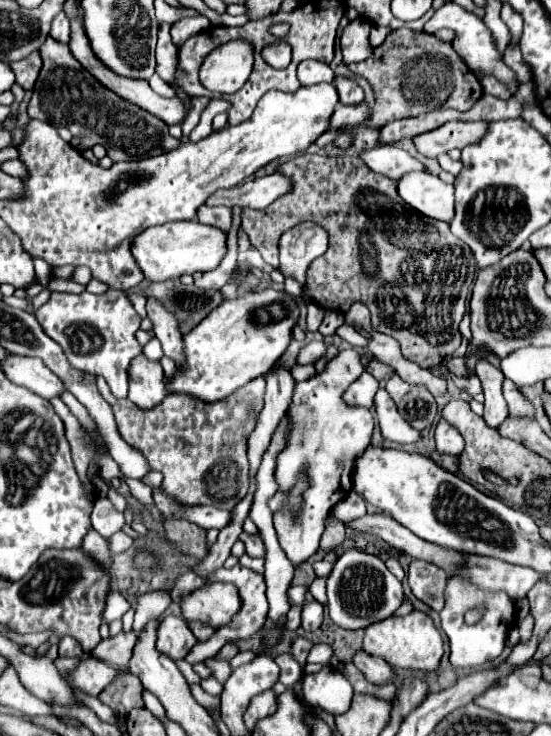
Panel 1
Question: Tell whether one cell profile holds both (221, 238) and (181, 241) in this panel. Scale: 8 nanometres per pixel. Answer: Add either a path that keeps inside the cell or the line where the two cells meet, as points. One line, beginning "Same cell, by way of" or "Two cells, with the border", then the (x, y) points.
Same cell, by way of (196, 240)

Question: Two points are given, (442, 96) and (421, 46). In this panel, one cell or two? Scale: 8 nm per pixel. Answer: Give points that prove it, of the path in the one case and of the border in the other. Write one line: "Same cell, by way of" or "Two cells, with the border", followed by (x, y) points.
Same cell, by way of (438, 68)

